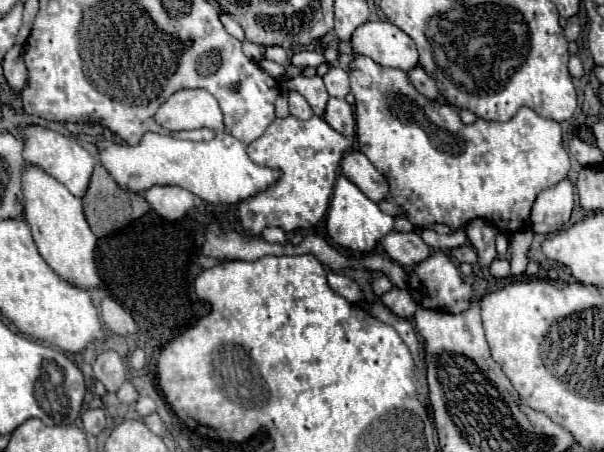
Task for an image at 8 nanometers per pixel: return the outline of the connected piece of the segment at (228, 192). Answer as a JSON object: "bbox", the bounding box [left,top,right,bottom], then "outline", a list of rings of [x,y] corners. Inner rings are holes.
{"bbox":[97,132,279,204],"outline":[[[145,132],[141,142],[135,146],[101,140],[97,144],[97,158],[123,190],[145,192],[151,186],[181,186],[211,204],[237,204],[265,190],[279,178],[277,170],[249,162],[245,144],[225,132],[217,134],[209,142],[175,140],[153,132]]]}

